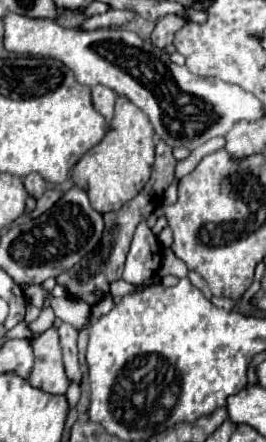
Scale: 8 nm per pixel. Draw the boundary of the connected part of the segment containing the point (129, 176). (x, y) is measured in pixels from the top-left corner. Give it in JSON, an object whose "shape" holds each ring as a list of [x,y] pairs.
{"shape":[[[120,96],[116,100],[116,112],[110,124],[110,132],[98,146],[94,146],[86,156],[83,156],[76,166],[78,164],[84,166],[85,191],[94,210],[98,210],[100,214],[120,210],[144,188],[152,174],[154,128],[150,126],[146,114],[142,114],[142,110],[138,110],[138,106],[134,106],[128,98]]]}

